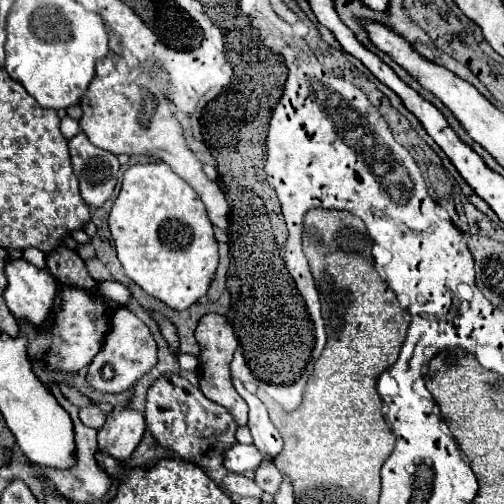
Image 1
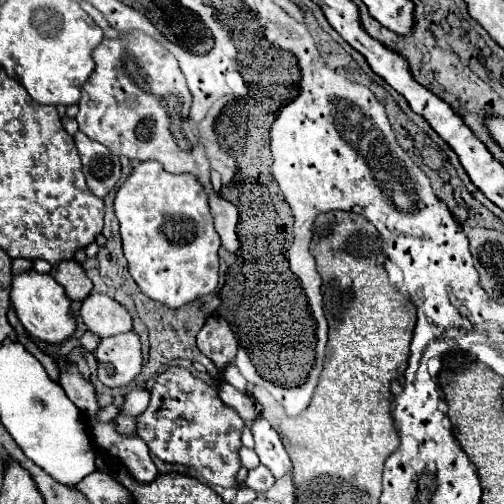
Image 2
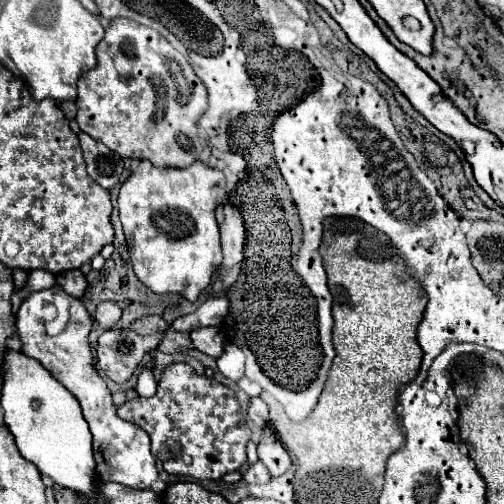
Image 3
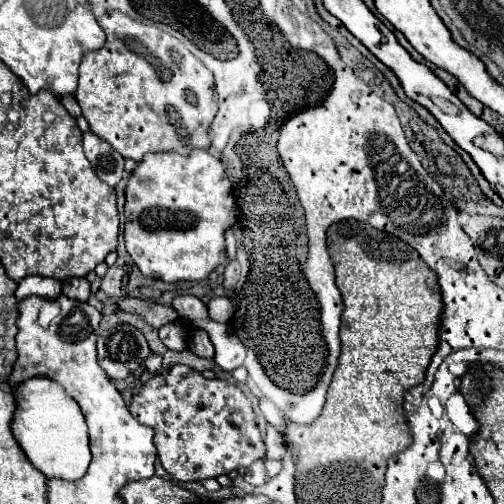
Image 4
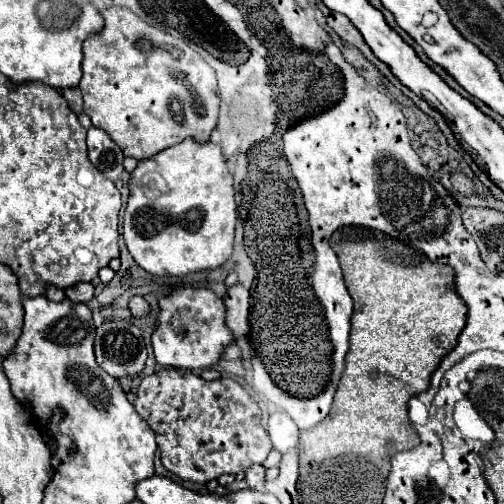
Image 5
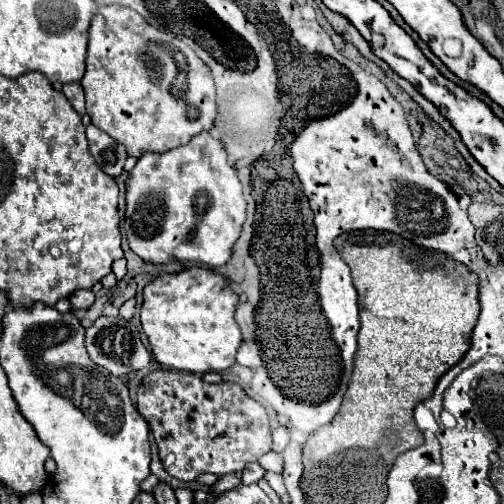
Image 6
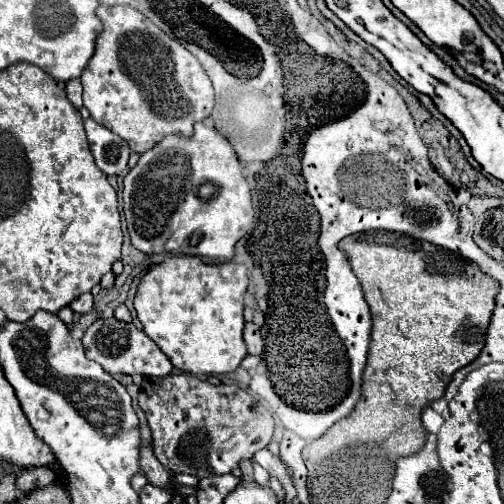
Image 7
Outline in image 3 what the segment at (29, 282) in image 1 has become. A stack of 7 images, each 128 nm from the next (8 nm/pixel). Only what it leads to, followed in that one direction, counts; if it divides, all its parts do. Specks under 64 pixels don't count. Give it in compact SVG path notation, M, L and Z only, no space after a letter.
M48 288L40 292L32 292L20 310L16 312L16 330L22 340L22 352L28 358L38 360L60 384L64 384L80 402L86 422L90 424L94 436L94 460L96 460L96 480L100 482L118 482L132 488L150 488L158 480L156 460L150 452L150 436L132 422L122 420L116 414L116 406L112 402L112 394L94 368L94 358L90 352L88 334L92 330L94 318L88 314L84 302L78 298L66 296L70 300L70 320L66 328L58 336L48 336L44 332L42 321L51 321L54 316L52 294L60 292L60 288Z

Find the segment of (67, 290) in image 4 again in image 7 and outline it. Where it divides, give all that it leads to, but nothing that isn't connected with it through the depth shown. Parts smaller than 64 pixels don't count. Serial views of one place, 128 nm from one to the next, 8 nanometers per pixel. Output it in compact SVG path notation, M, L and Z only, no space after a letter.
M90 292L78 296L78 298L70 304L70 308L72 308L74 312L78 312L78 314L86 314L86 312L90 312L92 306L94 306L94 302L92 302L92 294L90 294Z

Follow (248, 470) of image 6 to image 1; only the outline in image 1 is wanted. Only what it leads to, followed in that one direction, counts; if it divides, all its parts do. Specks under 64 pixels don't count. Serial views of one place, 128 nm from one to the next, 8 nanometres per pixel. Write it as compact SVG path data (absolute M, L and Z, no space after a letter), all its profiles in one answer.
M262 460L260 466L254 470L254 482L268 494L274 494L282 484L282 474L270 460Z

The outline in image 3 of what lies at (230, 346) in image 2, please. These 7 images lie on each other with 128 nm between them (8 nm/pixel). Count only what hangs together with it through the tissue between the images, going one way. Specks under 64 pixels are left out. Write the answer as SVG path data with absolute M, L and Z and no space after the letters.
M214 326L192 330L190 340L192 340L196 350L200 350L200 352L204 352L208 356L220 356L222 350L224 350L224 336Z

